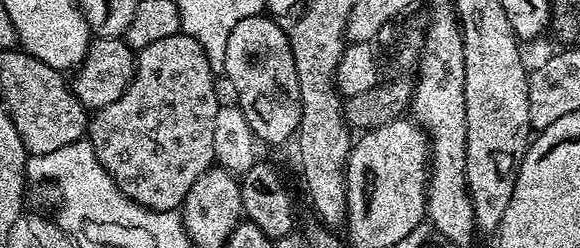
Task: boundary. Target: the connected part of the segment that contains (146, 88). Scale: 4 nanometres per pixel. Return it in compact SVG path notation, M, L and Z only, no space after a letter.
M179 31L176 35L168 35L168 39L160 39L156 43L151 43L149 47L137 50L134 78L128 91L124 91L124 95L120 95L120 99L116 99L116 103L108 103L108 107L97 110L88 121L88 140L92 151L96 151L96 159L100 159L104 171L108 171L108 175L112 175L116 187L120 187L120 191L129 201L135 201L145 209L154 209L155 211L177 210L181 206L182 200L188 195L188 191L192 191L192 183L196 183L196 179L200 179L200 175L204 175L204 171L208 171L215 164L212 151L212 126L216 124L216 111L220 104L220 98L218 98L217 91L214 90L214 81L216 81L216 74L208 63L208 55L204 55L204 47L196 38L189 37L184 32Z

